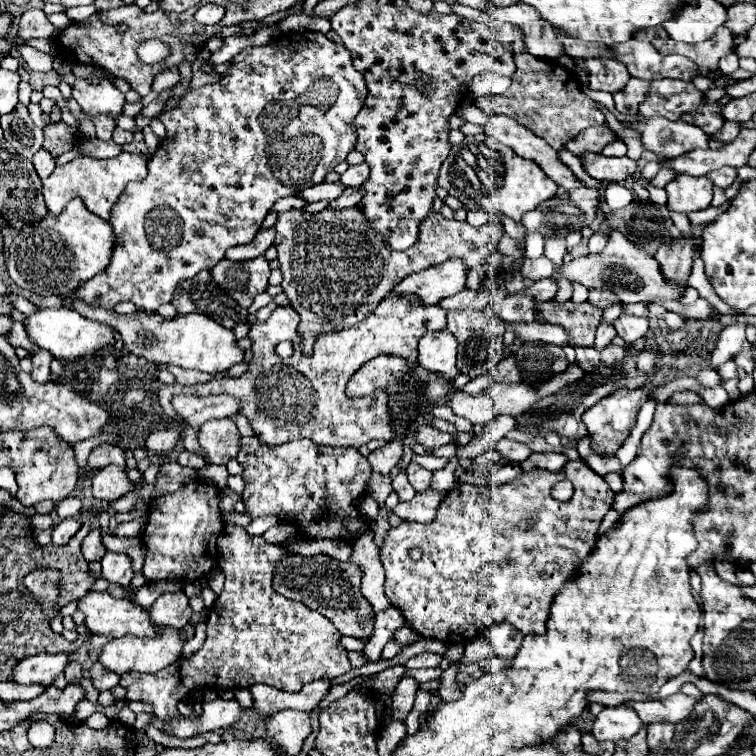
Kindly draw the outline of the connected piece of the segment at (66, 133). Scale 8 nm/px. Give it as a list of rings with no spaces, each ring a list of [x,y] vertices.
[[[46,124],[44,126],[44,150],[48,150],[52,156],[60,156],[76,146],[76,138],[72,136],[72,130],[64,124]]]

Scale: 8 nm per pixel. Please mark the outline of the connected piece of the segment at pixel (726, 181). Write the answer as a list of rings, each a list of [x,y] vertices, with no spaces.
[[[724,166],[724,168],[716,170],[716,172],[710,172],[708,178],[710,178],[716,186],[720,186],[720,188],[728,188],[728,186],[734,182],[734,178],[736,178],[736,168]]]

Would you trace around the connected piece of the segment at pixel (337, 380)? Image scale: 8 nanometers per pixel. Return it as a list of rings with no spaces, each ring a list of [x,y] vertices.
[[[390,292],[364,322],[338,332],[320,334],[314,344],[312,358],[306,358],[302,352],[294,352],[290,358],[280,358],[274,346],[282,340],[290,340],[290,330],[294,332],[296,326],[298,314],[294,312],[294,308],[290,304],[278,306],[266,322],[250,324],[248,338],[252,340],[254,356],[242,376],[210,380],[194,386],[162,382],[158,386],[158,402],[162,410],[170,418],[176,416],[170,400],[178,392],[192,396],[228,394],[236,396],[236,400],[244,404],[244,408],[240,408],[240,414],[248,418],[254,436],[258,440],[264,440],[264,444],[272,444],[272,448],[296,438],[310,438],[316,444],[354,448],[368,444],[374,438],[390,440],[394,434],[386,412],[386,393],[376,390],[360,400],[350,400],[344,396],[344,386],[366,360],[372,360],[380,354],[400,354],[416,362],[418,340],[428,330],[444,330],[446,312],[440,306],[424,308],[424,304],[416,300],[416,296],[408,296],[408,300],[396,300],[396,296],[392,296]]]

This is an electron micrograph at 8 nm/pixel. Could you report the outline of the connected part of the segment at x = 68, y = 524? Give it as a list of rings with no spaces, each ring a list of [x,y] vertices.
[[[66,518],[62,520],[60,524],[54,526],[54,532],[52,532],[52,542],[54,544],[68,544],[68,540],[80,530],[80,520],[76,518]]]

